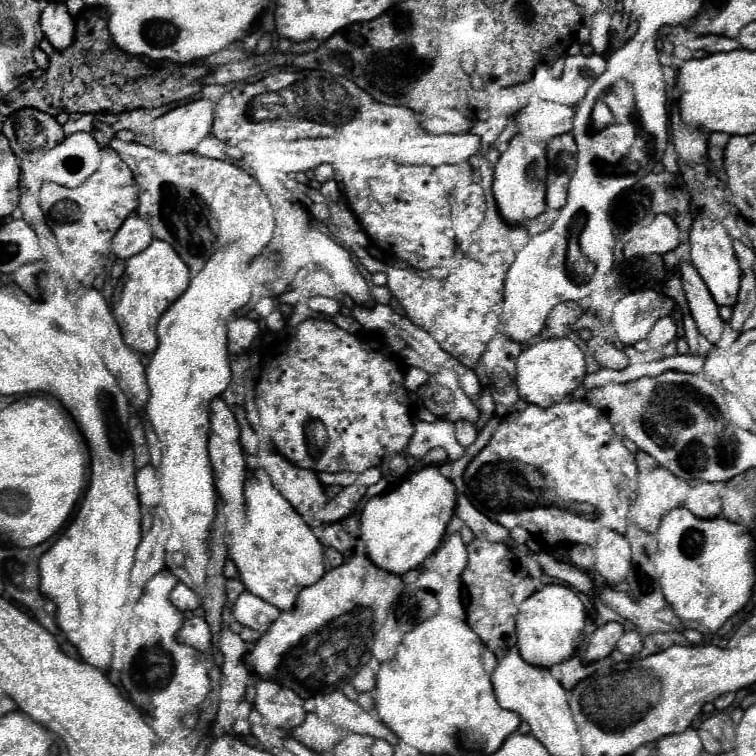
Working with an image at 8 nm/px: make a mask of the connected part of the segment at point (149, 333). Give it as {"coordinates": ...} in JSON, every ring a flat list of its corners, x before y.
{"coordinates":[[154,240,144,252,126,261,126,270,117,285,123,287,120,302,114,306,114,318,126,344,138,352,154,352,158,346,156,322,160,314,188,288,190,266,164,240]]}

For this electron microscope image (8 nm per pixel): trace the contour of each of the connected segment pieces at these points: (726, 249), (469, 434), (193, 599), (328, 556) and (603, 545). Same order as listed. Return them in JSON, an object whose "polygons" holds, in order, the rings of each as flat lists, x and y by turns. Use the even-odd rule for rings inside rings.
{"polygons":[[[704,208,698,210,698,214,694,216,694,222,692,222,690,262,696,268,696,272,700,274,700,278,704,280,704,284,710,290,716,304,732,306,736,302,742,270,740,270,740,264,738,264,738,260,734,256,734,250,732,250,732,238,730,238,728,230,724,228,724,224,720,220,704,216],[704,226,710,226,710,228,704,228]],[[466,420,456,422,456,440,458,440,458,444,468,448,476,442,476,436,478,436,478,430,470,422,466,422]],[[182,582,176,584,176,588,172,590,170,600,172,600,172,604,174,604,176,608,180,608,180,610,194,610,194,608,200,606,200,598,198,598,188,586,184,586]],[[326,548,326,550,324,550,324,568,326,568,326,570,338,568,338,566,342,566,342,564,344,564,344,558,342,558,340,552,336,552,336,550,332,550,332,548]],[[602,530,594,546,596,552,596,570,604,576,610,588,626,580,628,570,632,568,630,560,630,542,624,534]]]}

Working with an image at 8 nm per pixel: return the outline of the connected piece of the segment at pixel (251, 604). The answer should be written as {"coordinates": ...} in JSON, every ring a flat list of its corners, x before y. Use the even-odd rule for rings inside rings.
{"coordinates":[[244,590,238,600,234,602,234,618,242,624,242,626,250,626,258,632,264,632,268,628,268,624,278,616,278,608,264,602,262,598,254,596,252,592]]}

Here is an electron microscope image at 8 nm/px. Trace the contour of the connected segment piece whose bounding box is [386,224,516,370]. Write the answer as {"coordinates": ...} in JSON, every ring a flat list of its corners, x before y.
{"coordinates":[[482,224,476,234,482,234,482,240,470,244,464,262,458,266,456,274,448,278,436,278,430,272,416,268,390,266,386,270,388,288,406,310,406,316,432,334,446,354,470,370,480,366,488,342,502,330,502,280,516,254,508,236,488,224]]}

